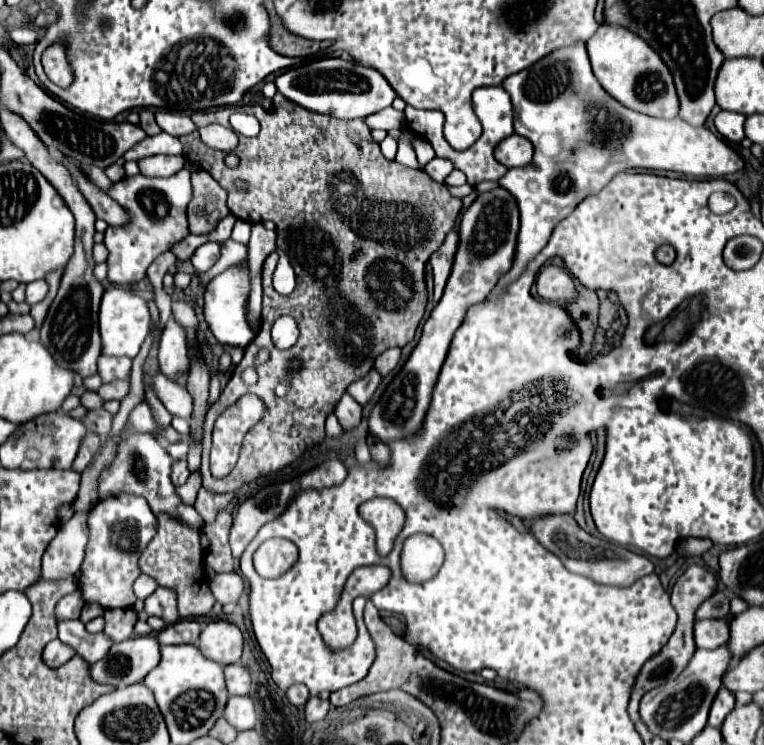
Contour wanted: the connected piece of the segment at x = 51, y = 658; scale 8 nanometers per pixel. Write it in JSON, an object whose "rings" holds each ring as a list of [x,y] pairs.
{"rings":[[[53,639],[51,643],[47,643],[47,647],[45,647],[45,651],[43,651],[43,661],[45,661],[45,665],[51,667],[51,669],[57,669],[57,667],[65,665],[71,657],[75,657],[73,649],[71,649],[69,645],[61,643],[59,639]]]}

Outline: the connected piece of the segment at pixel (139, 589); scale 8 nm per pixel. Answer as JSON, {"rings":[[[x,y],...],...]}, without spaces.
{"rings":[[[141,575],[135,585],[133,585],[134,593],[139,593],[139,599],[147,599],[155,589],[159,587],[159,583],[155,579],[149,579],[147,575]]]}

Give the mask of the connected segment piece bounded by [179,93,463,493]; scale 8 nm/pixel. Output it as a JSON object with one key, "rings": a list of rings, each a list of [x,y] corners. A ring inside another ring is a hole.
{"rings":[[[281,93],[273,97],[273,103],[275,105],[271,111],[265,111],[261,105],[245,105],[245,107],[221,107],[209,113],[207,111],[193,113],[193,123],[197,125],[197,129],[211,123],[229,125],[229,115],[235,111],[251,113],[261,121],[259,135],[255,137],[239,135],[239,147],[235,147],[235,155],[241,161],[239,161],[239,167],[235,169],[229,169],[225,165],[223,159],[227,153],[211,149],[201,141],[197,129],[193,133],[179,137],[185,159],[191,165],[195,163],[199,165],[199,169],[211,173],[211,177],[223,189],[229,191],[227,205],[235,217],[255,219],[255,221],[269,219],[277,227],[277,249],[265,257],[263,273],[261,273],[263,275],[261,331],[245,347],[245,355],[239,367],[235,367],[227,387],[221,391],[219,399],[211,405],[205,419],[201,477],[203,477],[203,485],[217,493],[235,491],[243,483],[249,483],[261,475],[279,471],[281,467],[299,459],[305,453],[305,449],[321,443],[325,439],[325,419],[329,413],[333,413],[337,399],[341,399],[341,395],[347,391],[347,385],[351,385],[353,381],[361,379],[367,371],[371,371],[375,357],[381,355],[385,349],[405,347],[409,341],[413,341],[427,305],[427,287],[425,287],[425,275],[423,275],[425,263],[429,261],[431,253],[439,249],[445,235],[453,229],[453,223],[457,221],[459,211],[463,207],[461,199],[453,197],[447,191],[447,185],[435,183],[433,179],[429,179],[429,175],[423,169],[409,169],[397,161],[385,159],[379,149],[379,143],[373,141],[371,131],[367,129],[363,119],[341,121],[331,115],[305,111],[303,107],[285,99]],[[351,131],[359,135],[359,143],[355,143],[349,137]],[[235,179],[249,181],[251,189],[239,191],[235,187],[229,187]],[[279,251],[283,251],[289,257],[289,263],[295,269],[295,277],[297,277],[295,293],[289,293],[289,295],[279,295],[271,285],[271,277],[279,261]],[[333,313],[341,313],[341,321],[333,323],[331,321]],[[281,315],[291,315],[299,325],[299,339],[289,349],[277,349],[271,341],[271,325]],[[261,347],[267,347],[271,351],[271,359],[263,365],[255,365],[259,381],[255,385],[247,385],[241,379],[241,373],[245,371],[245,367],[251,367],[255,363],[255,353]],[[293,357],[305,361],[305,367],[297,373],[287,371],[287,363]],[[281,381],[287,381],[291,389],[283,399],[277,399],[273,391],[275,391],[275,385]],[[245,393],[257,395],[265,403],[265,413],[261,421],[247,431],[235,469],[227,477],[215,479],[209,471],[209,437],[211,437],[215,419]]]}

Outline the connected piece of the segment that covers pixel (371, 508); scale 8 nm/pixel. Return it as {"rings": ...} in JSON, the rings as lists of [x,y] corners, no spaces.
{"rings":[[[371,499],[359,507],[359,513],[375,531],[379,557],[389,555],[393,541],[405,523],[403,509],[391,499]]]}

